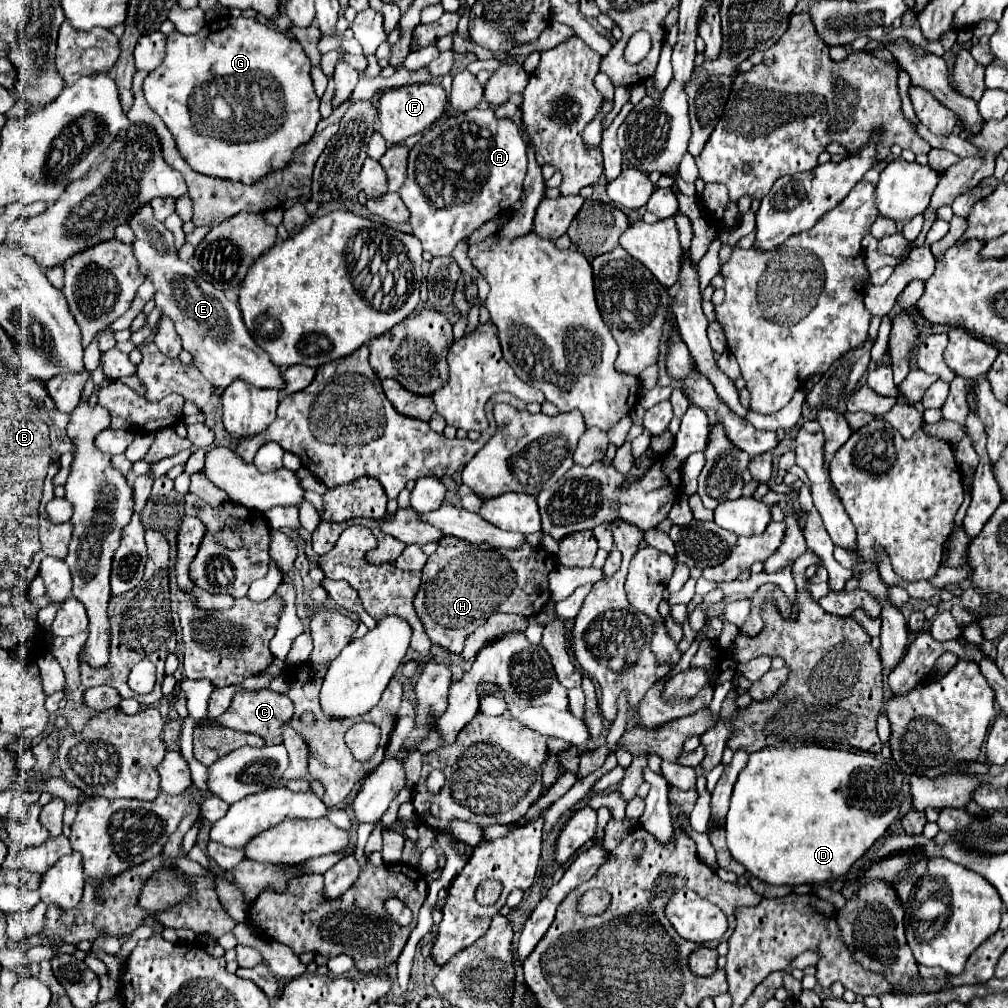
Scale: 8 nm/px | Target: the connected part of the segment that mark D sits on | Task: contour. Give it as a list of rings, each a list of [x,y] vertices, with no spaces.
[[[802,746],[802,748],[764,748],[758,752],[750,754],[750,760],[746,768],[740,772],[732,800],[730,800],[730,810],[726,816],[726,838],[728,838],[728,850],[730,854],[746,866],[748,872],[752,872],[756,878],[774,884],[774,886],[798,886],[798,884],[824,884],[824,882],[834,882],[838,878],[844,878],[850,868],[860,860],[872,846],[878,842],[888,826],[900,816],[900,804],[904,796],[908,794],[908,778],[900,768],[894,764],[884,764],[882,754],[856,754],[852,750],[838,750],[838,748],[822,748],[822,746]]]

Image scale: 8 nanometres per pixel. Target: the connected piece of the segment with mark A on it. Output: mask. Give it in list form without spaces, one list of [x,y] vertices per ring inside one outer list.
[[[490,108],[448,116],[424,134],[410,150],[406,180],[398,190],[410,210],[412,234],[420,238],[422,248],[432,256],[450,256],[460,240],[500,214],[504,196],[512,196],[512,202],[520,200],[528,166],[526,148],[520,126],[496,118]]]

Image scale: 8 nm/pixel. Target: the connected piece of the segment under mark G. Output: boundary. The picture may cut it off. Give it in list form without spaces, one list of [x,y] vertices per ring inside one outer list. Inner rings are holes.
[[[220,16],[210,20],[198,34],[184,36],[180,32],[172,32],[168,36],[166,58],[154,72],[146,76],[144,94],[150,108],[172,132],[182,158],[196,172],[252,184],[268,174],[268,170],[284,168],[288,158],[292,158],[292,150],[298,144],[308,142],[316,130],[316,124],[322,116],[318,112],[320,100],[314,94],[310,70],[312,62],[304,54],[298,40],[276,32],[256,18]],[[216,96],[224,98],[224,102],[230,106],[230,118],[220,118],[214,114],[212,102]]]

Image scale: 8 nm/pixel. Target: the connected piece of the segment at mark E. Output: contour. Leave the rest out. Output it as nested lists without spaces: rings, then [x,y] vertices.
[[[140,206],[128,220],[128,226],[136,236],[132,250],[138,260],[138,270],[156,288],[156,308],[160,308],[162,316],[168,316],[174,322],[184,350],[192,354],[194,366],[202,372],[202,376],[212,386],[222,388],[236,378],[244,378],[256,388],[282,390],[284,382],[280,378],[280,368],[270,362],[268,354],[248,334],[238,304],[230,302],[222,290],[202,280],[190,264],[180,260],[174,244],[174,234],[164,226],[164,222],[154,218],[152,206]]]

